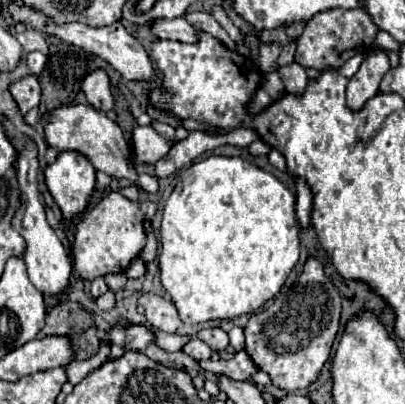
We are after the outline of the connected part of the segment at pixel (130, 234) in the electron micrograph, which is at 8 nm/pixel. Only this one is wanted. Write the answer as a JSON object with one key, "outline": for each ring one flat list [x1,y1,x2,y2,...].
{"outline":[[107,192,97,206,77,224,73,244,73,268,83,280,95,280,109,272,125,272,135,256,145,246,143,212,137,202,125,198,121,192]]}

